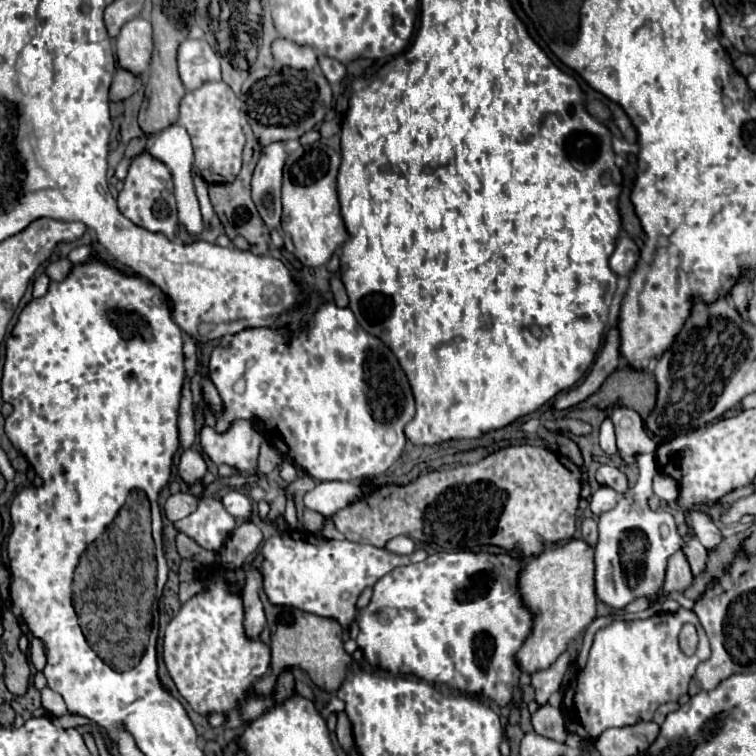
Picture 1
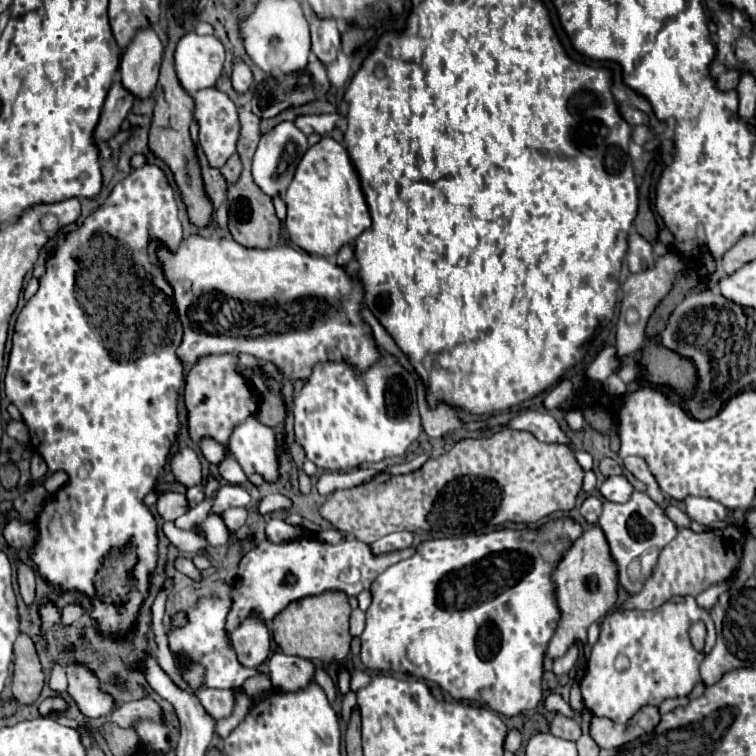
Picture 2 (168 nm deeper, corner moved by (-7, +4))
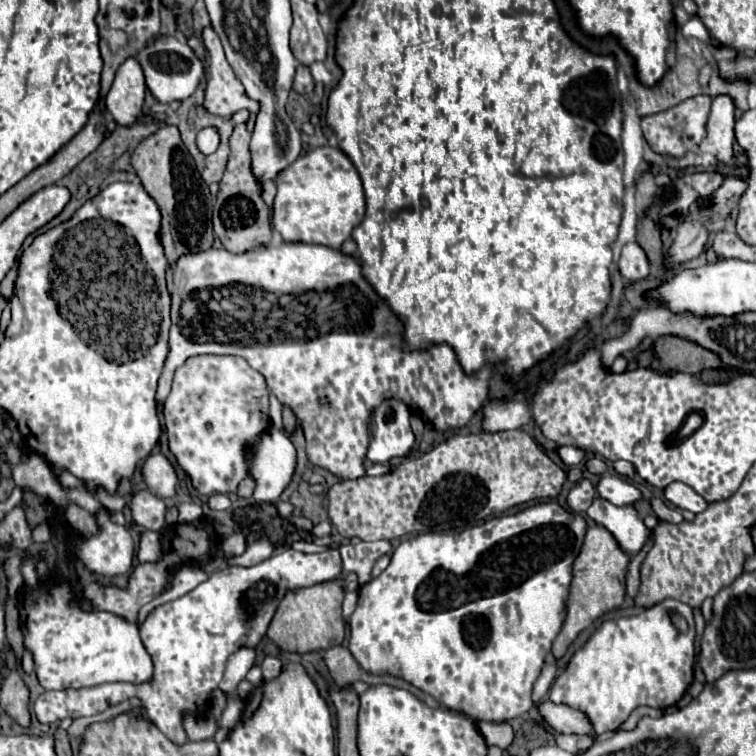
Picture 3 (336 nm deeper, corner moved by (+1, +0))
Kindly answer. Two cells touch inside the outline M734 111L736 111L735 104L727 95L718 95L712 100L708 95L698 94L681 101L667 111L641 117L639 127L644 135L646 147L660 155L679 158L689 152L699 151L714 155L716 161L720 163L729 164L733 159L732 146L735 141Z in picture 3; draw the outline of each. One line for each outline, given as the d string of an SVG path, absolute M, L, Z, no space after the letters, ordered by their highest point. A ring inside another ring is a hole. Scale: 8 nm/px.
M698 94L698 96L681 101L677 106L671 107L667 111L641 117L639 127L644 135L646 147L660 155L671 155L676 158L684 157L689 152L698 151L700 143L706 135L712 101L708 95Z
M727 95L714 97L706 125L706 135L698 151L711 154L716 161L729 164L733 159L735 141L735 104Z

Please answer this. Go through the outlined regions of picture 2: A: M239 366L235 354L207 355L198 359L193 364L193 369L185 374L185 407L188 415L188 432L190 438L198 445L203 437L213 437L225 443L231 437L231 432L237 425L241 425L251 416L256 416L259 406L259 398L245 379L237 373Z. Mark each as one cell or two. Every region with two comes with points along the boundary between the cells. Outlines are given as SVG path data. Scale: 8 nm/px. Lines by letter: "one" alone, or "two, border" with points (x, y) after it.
A: one

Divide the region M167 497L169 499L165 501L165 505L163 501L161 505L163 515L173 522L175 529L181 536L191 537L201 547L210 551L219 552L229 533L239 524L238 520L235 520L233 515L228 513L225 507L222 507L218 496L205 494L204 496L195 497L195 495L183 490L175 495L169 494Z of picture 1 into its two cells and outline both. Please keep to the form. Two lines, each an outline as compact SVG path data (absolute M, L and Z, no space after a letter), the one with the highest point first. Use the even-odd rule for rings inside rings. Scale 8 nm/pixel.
M183 490L175 495L169 494L167 497L169 499L165 501L165 505L162 501L161 510L163 511L163 515L165 515L169 521L175 522L194 513L203 496L195 497L195 495Z
M205 494L191 515L173 522L182 536L191 537L201 547L219 552L229 533L237 527L238 520L222 507L218 496Z

